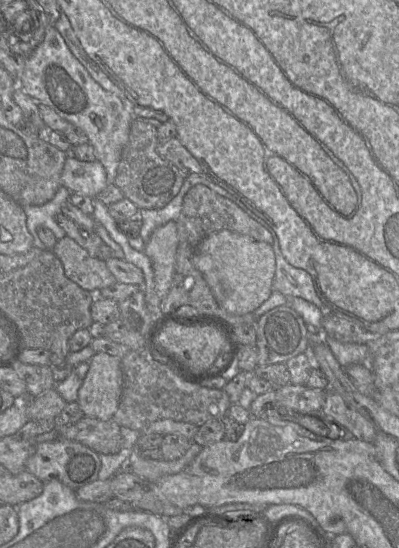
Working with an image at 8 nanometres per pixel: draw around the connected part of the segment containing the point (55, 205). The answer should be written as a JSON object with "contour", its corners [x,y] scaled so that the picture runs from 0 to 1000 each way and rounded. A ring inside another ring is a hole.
{"contour":[[[155,339],[145,345],[138,358],[108,374],[95,376],[55,376],[65,391],[65,409],[70,422],[83,432],[83,445],[90,453],[115,454],[113,445],[100,438],[93,427],[98,412],[123,416],[143,438],[165,431],[165,423],[140,403],[145,391],[155,389],[155,374],[175,365],[178,349]]]}

